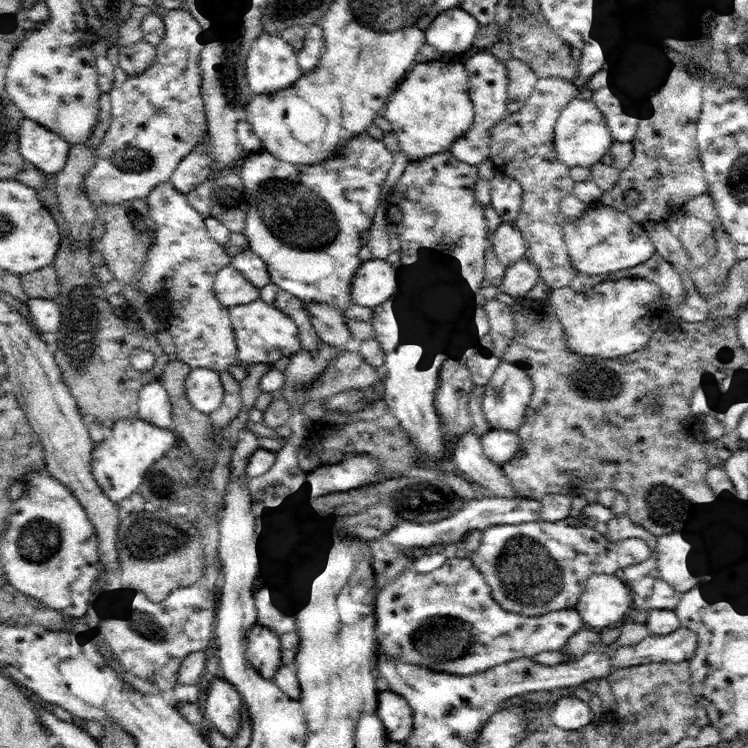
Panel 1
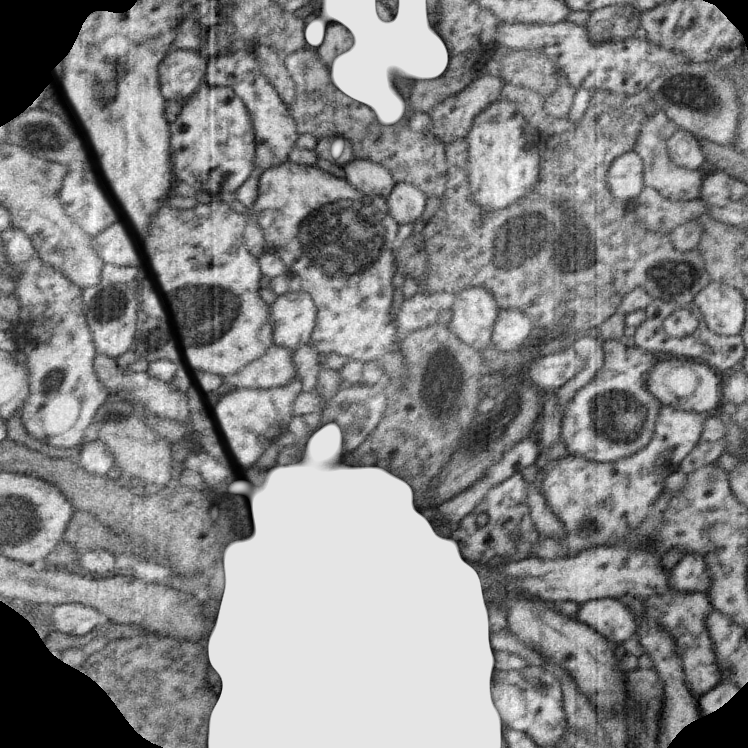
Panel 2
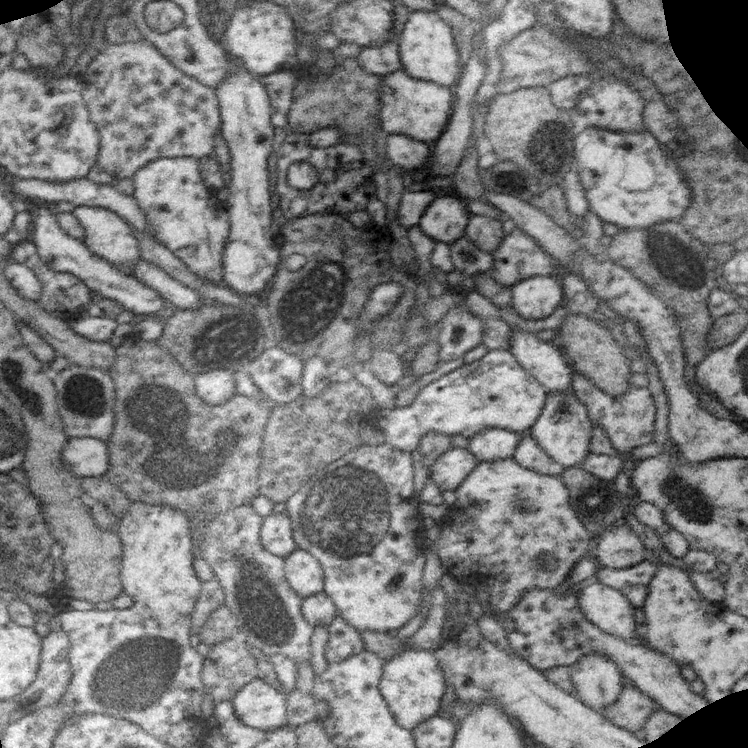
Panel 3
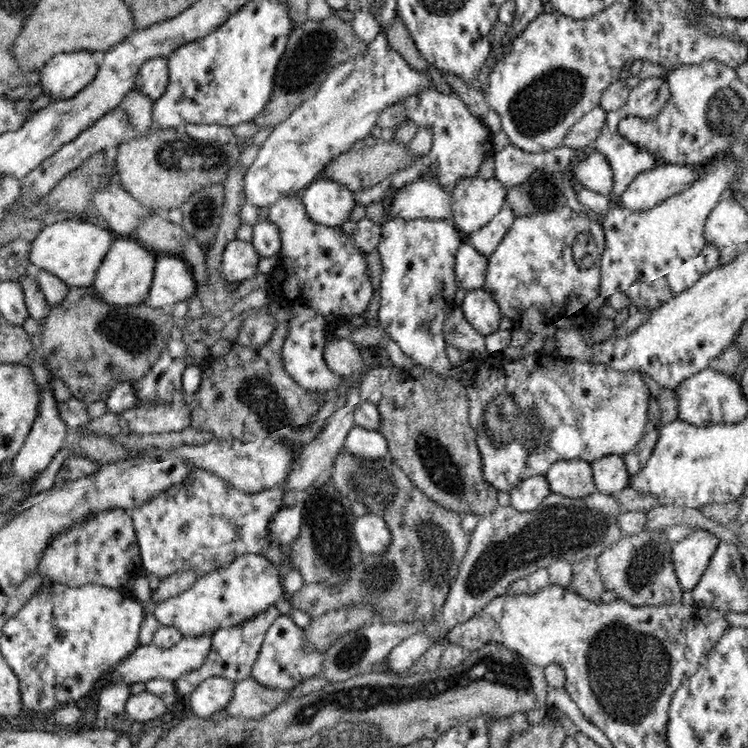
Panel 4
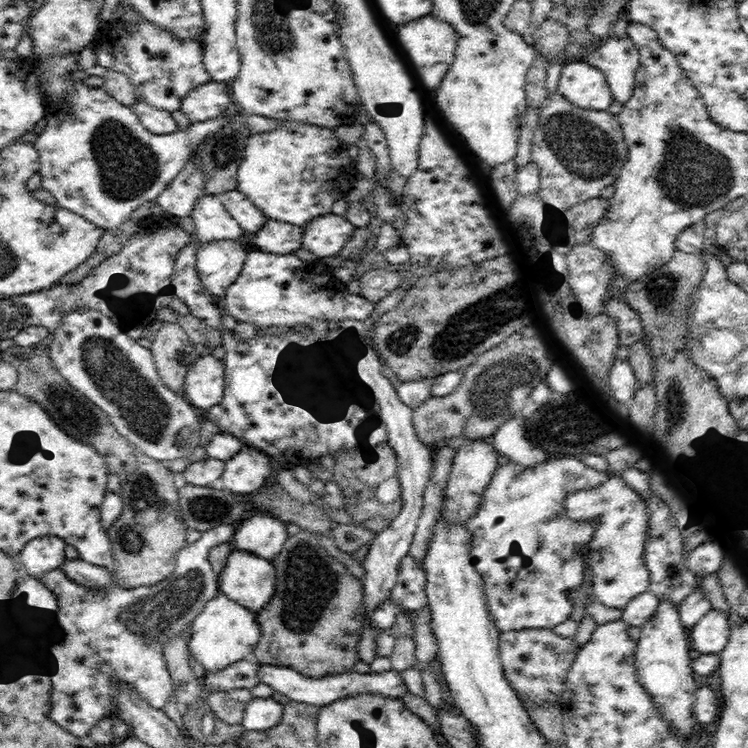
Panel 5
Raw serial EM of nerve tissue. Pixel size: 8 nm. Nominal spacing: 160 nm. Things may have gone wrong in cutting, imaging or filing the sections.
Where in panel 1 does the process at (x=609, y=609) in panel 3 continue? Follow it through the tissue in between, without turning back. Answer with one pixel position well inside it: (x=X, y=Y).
(x=373, y=31)

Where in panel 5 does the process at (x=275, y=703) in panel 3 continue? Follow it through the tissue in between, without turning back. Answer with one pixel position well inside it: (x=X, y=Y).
(x=583, y=84)

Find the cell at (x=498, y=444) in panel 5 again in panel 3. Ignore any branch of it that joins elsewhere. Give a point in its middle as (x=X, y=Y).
(x=171, y=291)

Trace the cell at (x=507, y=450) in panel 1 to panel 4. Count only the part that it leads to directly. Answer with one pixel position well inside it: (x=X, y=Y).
(x=373, y=536)

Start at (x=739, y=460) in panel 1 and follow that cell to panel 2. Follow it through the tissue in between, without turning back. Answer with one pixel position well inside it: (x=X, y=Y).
(x=736, y=203)

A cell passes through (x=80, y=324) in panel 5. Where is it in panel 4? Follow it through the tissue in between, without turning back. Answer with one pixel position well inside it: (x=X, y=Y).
(x=346, y=108)

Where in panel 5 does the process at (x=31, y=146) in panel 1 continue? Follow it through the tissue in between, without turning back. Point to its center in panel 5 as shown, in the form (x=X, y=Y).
(x=1, y=100)

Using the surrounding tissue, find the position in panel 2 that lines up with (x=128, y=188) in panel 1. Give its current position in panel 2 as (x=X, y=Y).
(x=78, y=398)

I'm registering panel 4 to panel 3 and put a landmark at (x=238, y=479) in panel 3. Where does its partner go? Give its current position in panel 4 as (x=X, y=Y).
(x=457, y=526)

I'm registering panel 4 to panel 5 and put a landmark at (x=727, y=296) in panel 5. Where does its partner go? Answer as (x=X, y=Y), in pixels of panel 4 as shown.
(x=508, y=722)

